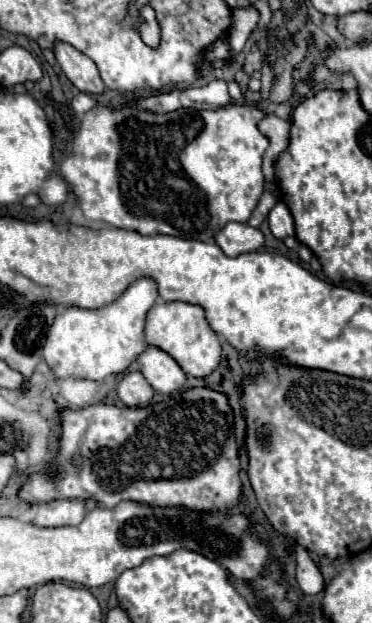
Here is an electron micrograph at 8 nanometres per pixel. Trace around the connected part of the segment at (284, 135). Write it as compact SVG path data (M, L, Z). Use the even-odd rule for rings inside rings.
M266 114L266 116L258 122L258 128L260 128L260 132L262 132L262 134L268 138L268 142L270 142L268 150L264 152L262 170L264 170L266 182L276 184L274 164L276 164L278 156L280 156L280 154L286 150L286 146L288 146L288 140L290 140L290 122L278 118L276 114Z

